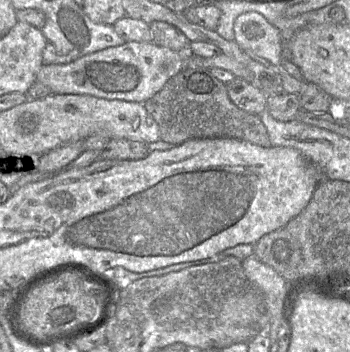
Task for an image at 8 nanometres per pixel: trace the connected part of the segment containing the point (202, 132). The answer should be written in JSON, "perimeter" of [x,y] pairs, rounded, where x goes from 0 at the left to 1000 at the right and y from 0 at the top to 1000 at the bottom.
{"perimeter":[[[526,193],[511,207],[489,219],[451,264],[446,264],[437,276],[414,287],[411,301],[423,324],[443,341],[454,361],[457,398],[494,412],[511,412],[534,398],[566,392],[671,392],[717,403],[746,418],[774,418],[763,366],[746,344],[740,327],[717,324],[680,307],[654,278],[646,239],[620,224],[594,193]]]}

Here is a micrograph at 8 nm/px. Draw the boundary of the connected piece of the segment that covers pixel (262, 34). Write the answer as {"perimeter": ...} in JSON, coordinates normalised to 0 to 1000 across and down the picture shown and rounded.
{"perimeter":[[[709,31],[669,60],[671,119],[711,153],[746,162],[780,185],[809,168],[803,91],[749,40]]]}

